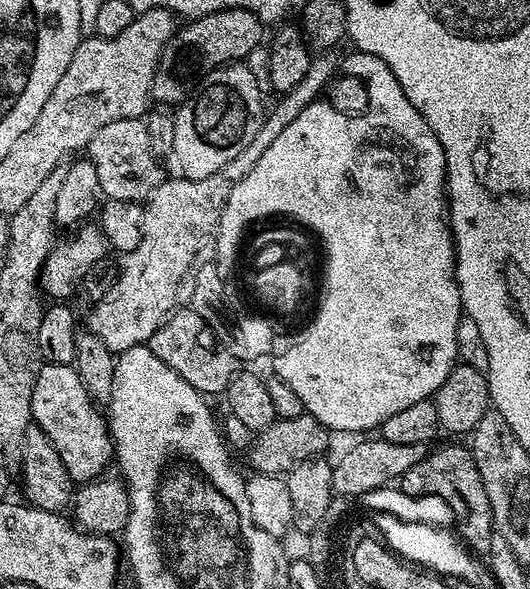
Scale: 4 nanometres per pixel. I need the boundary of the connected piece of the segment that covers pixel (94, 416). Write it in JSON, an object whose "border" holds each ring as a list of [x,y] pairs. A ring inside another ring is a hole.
{"border":[[[42,364],[31,391],[33,424],[38,425],[51,439],[74,483],[98,480],[114,460],[109,422],[106,414],[97,410],[97,405],[98,402],[87,391],[87,387],[83,387],[83,379],[79,379],[72,365]]]}

